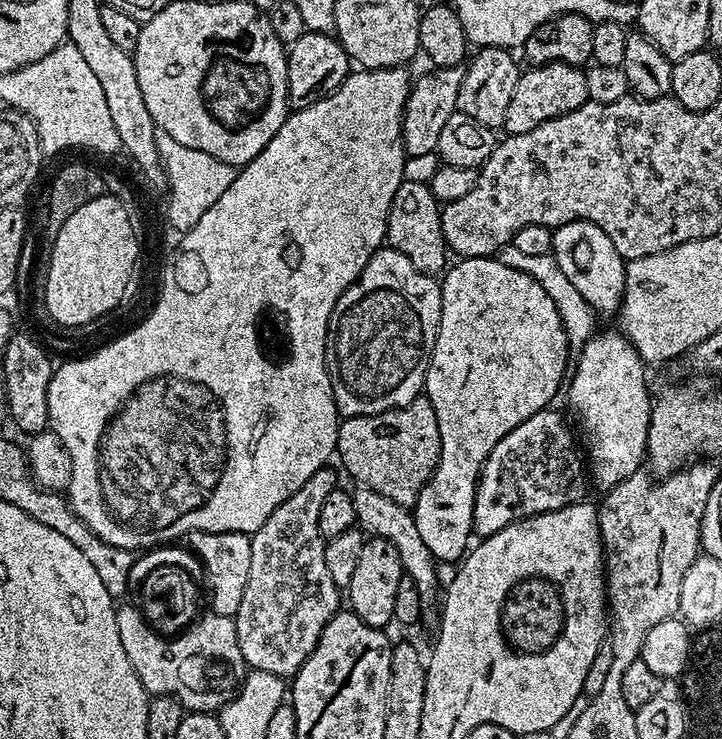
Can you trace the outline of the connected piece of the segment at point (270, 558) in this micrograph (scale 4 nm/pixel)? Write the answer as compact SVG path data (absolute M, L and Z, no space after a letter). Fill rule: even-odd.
M331 467L318 469L266 522L257 532L251 533L252 549L250 550L250 578L246 582L246 594L242 594L242 606L235 614L238 646L242 646L242 658L245 665L252 670L266 670L285 678L296 675L304 665L306 658L314 650L322 630L330 618L341 611L342 592L337 588L330 570L326 570L325 538L318 530L318 514L322 514L322 502L338 486Z

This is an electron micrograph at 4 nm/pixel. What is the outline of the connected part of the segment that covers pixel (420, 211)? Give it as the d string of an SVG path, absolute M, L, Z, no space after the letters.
M406 178L401 182L394 194L394 202L390 202L387 243L402 254L406 254L406 258L414 262L419 272L440 274L449 263L450 252L442 234L441 211L442 205L434 198L431 187L425 181L423 184L422 181L412 178Z

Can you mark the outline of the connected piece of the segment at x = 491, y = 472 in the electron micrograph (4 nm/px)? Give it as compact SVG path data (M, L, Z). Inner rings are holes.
M545 410L526 418L526 422L510 430L510 434L506 434L506 438L502 438L502 442L498 442L498 446L494 446L494 450L488 455L488 461L480 471L480 482L476 485L472 532L478 534L477 537L493 536L498 534L498 530L514 522L538 514L562 510L585 499L584 491L587 490L589 481L586 479L586 464L582 459L577 437L575 440L571 430L568 429L567 422L558 413L552 411Z

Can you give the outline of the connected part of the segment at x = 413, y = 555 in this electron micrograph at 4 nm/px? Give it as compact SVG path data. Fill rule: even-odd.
M359 485L352 492L352 501L354 502L354 510L357 521L357 527L367 537L381 537L383 540L394 543L394 548L398 551L398 556L402 560L405 575L408 575L415 582L416 589L419 591L421 602L421 623L432 624L439 623L440 608L437 604L439 597L439 587L437 561L434 560L434 552L428 545L427 540L422 538L419 521L415 515L407 508L394 502L385 495Z

